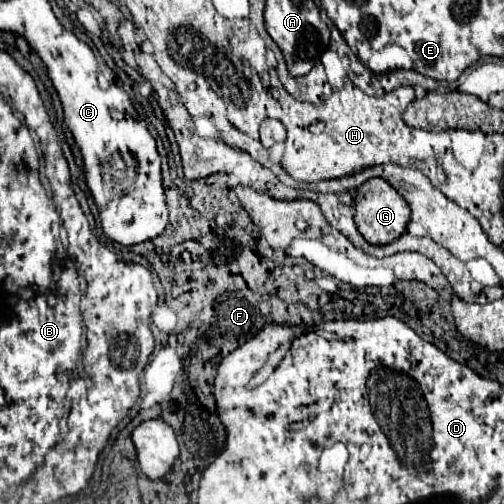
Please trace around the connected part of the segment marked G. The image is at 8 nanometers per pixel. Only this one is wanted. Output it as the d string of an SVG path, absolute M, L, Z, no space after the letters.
M369 179L357 189L355 223L357 223L357 229L365 237L367 243L371 243L371 245L389 245L389 243L397 241L407 231L409 219L411 219L409 203L387 181Z

